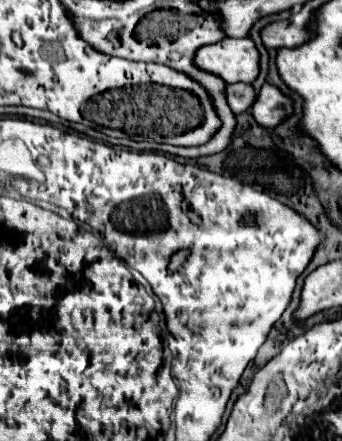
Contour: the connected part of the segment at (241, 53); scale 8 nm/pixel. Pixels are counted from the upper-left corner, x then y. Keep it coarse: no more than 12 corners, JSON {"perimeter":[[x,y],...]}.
{"perimeter":[[250,38],[198,48],[194,64],[226,84],[258,76]]}

